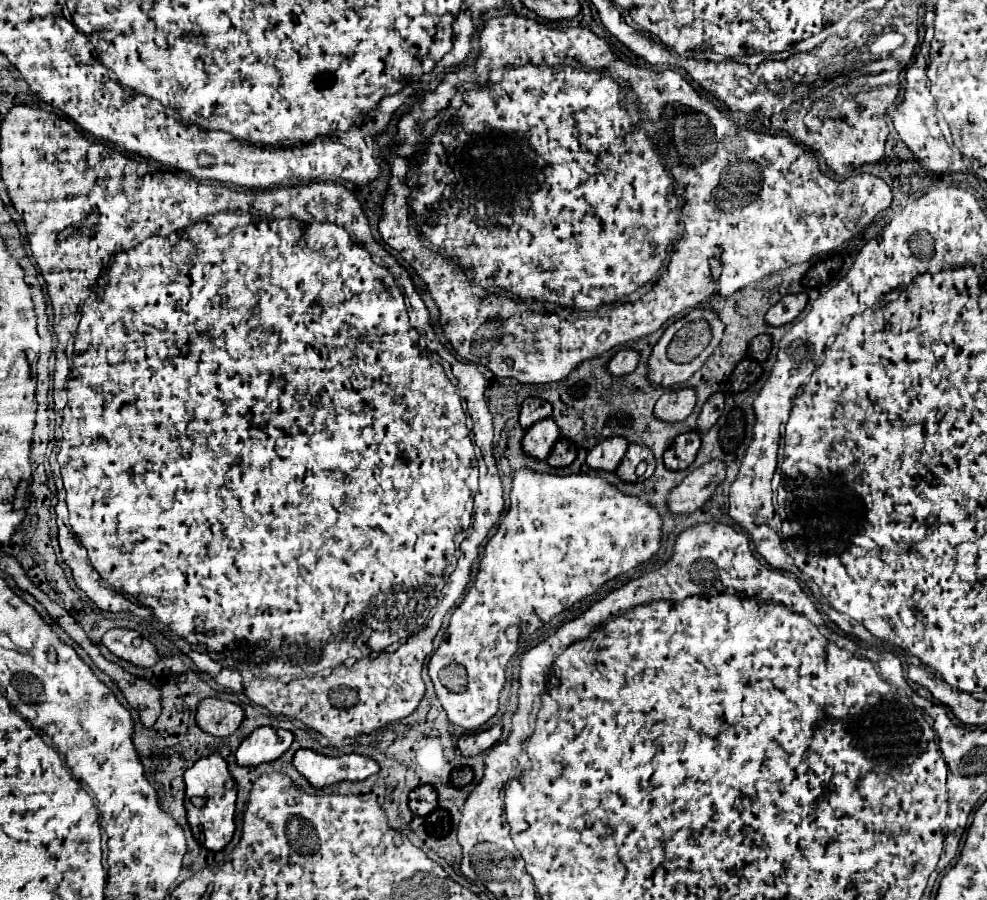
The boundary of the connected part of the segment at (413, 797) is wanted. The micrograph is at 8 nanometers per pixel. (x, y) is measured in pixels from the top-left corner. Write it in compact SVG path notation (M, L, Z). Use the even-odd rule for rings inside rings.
M418 786L410 792L410 802L408 802L410 810L416 816L426 816L430 814L436 806L438 806L438 798L436 798L436 790L432 790L432 786Z

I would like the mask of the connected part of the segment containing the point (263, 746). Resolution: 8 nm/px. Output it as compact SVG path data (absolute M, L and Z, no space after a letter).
M262 726L250 732L236 750L238 766L258 766L278 760L292 744L294 736L288 730Z

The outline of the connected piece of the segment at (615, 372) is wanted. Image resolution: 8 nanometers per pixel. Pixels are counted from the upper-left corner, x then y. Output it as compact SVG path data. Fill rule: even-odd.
M620 350L608 364L608 372L612 376L626 376L626 374L632 374L638 366L638 352L634 350Z

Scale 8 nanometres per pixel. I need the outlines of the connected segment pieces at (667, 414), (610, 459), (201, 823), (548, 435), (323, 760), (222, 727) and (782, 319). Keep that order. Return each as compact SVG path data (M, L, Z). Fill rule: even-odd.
M692 388L668 390L656 402L654 416L662 422L668 422L668 424L682 422L692 414L694 404L696 404L696 392Z
M624 438L602 440L588 452L586 464L594 470L612 472L620 464L622 456L626 454L626 448L628 448L628 442L624 442Z
M214 752L206 758L200 758L192 768L186 770L184 774L186 780L186 818L188 824L192 828L192 836L202 844L202 836L204 836L204 848L218 852L222 850L234 834L234 804L236 804L236 782L228 772L228 764L224 762L224 758ZM200 796L206 798L204 806L194 806L192 798Z
M550 418L534 424L522 438L522 450L524 454L528 454L530 458L536 460L546 460L552 446L556 444L560 436L560 430L556 426L556 422L550 422Z
M300 748L294 754L292 764L314 788L326 788L344 780L358 782L380 770L372 758L366 758L360 754L330 758L306 748Z
M206 698L198 704L196 724L200 726L200 730L212 736L224 738L234 734L242 720L244 720L244 710L238 704L216 698Z
M788 294L788 296L784 296L778 304L774 304L766 312L764 322L768 326L784 326L784 324L790 324L804 310L806 302L808 302L808 296L806 294Z

